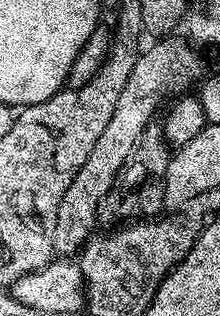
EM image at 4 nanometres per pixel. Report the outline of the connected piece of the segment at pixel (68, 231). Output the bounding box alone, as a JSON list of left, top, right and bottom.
[53,39,201,254]

